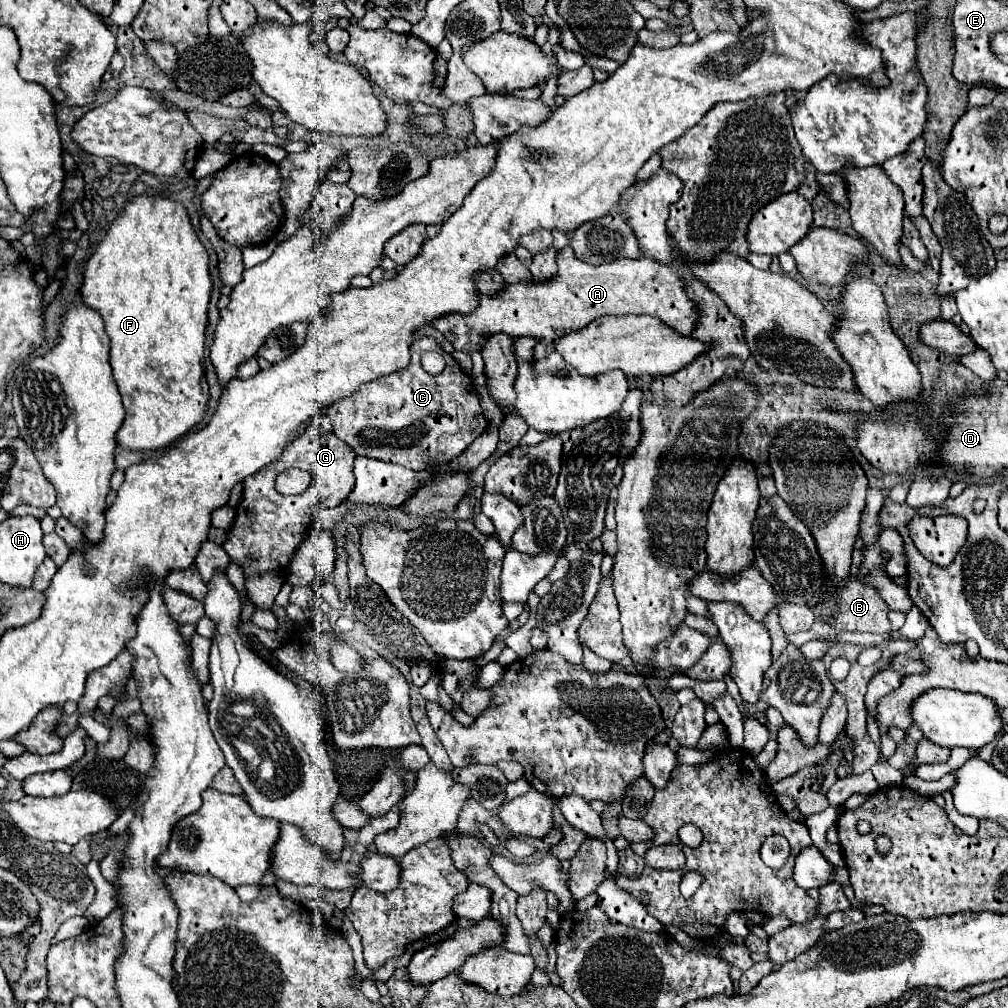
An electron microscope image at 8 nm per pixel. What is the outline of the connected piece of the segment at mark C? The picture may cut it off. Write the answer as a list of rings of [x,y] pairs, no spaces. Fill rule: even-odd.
[[[421,337],[411,345],[409,367],[361,385],[355,395],[331,405],[327,417],[333,423],[333,433],[349,445],[355,455],[409,469],[429,469],[431,465],[449,463],[487,427],[485,409],[481,407],[471,377],[433,337]],[[423,351],[437,351],[445,357],[447,367],[441,375],[429,375],[423,371],[419,359]]]

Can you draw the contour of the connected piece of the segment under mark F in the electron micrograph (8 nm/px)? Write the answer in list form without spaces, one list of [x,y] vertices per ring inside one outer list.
[[[135,195],[131,201],[127,201],[127,205],[123,207],[123,211],[115,217],[115,221],[111,223],[111,227],[107,229],[105,237],[99,241],[93,257],[89,257],[89,261],[85,263],[85,279],[83,279],[83,287],[81,287],[81,295],[83,301],[87,305],[91,305],[95,311],[101,313],[103,321],[105,321],[105,331],[111,339],[111,367],[113,367],[113,377],[117,381],[119,393],[123,397],[123,405],[125,405],[125,421],[117,433],[117,443],[123,449],[163,449],[169,443],[173,443],[175,439],[179,439],[181,435],[185,435],[191,427],[195,427],[205,413],[205,405],[209,399],[209,387],[205,383],[205,393],[201,387],[201,377],[203,377],[203,365],[201,365],[201,355],[205,353],[205,329],[207,329],[207,305],[211,301],[211,291],[213,291],[213,281],[211,281],[211,267],[209,267],[209,253],[205,249],[205,245],[199,241],[197,233],[193,231],[191,225],[191,217],[185,209],[183,203],[177,203],[173,199],[167,197],[151,197],[151,195]]]

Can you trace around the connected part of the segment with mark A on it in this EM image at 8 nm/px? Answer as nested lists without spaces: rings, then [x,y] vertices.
[[[567,247],[559,253],[559,275],[557,277],[553,277],[545,283],[507,285],[505,291],[497,297],[481,295],[475,313],[471,313],[471,315],[451,313],[451,315],[445,315],[441,319],[435,319],[433,327],[439,329],[455,349],[465,351],[465,353],[479,351],[483,347],[485,339],[493,333],[507,333],[513,339],[529,335],[529,337],[537,337],[539,341],[543,341],[547,345],[555,345],[557,331],[583,329],[585,325],[589,325],[591,321],[595,321],[597,317],[603,317],[603,315],[629,315],[629,313],[633,313],[633,315],[653,315],[653,317],[661,319],[663,323],[667,323],[669,327],[673,327],[677,333],[691,335],[695,331],[697,321],[699,321],[699,311],[697,311],[697,303],[687,297],[685,289],[687,289],[687,283],[681,277],[681,273],[677,273],[677,269],[659,265],[651,257],[619,259],[619,261],[613,261],[613,263],[603,263],[599,267],[593,267],[593,265],[587,265],[583,261],[577,261],[573,257],[573,251]]]

